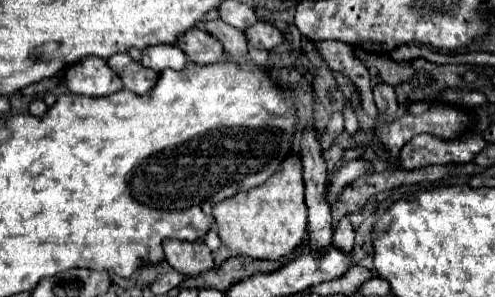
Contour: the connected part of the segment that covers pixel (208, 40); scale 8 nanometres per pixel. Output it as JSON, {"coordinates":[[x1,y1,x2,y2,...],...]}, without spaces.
{"coordinates":[[202,27,188,29,188,33,184,33,184,37,180,37,180,41,176,41,176,45,194,63,208,65,208,63,216,63,224,57,222,45,212,35,208,35]]}

